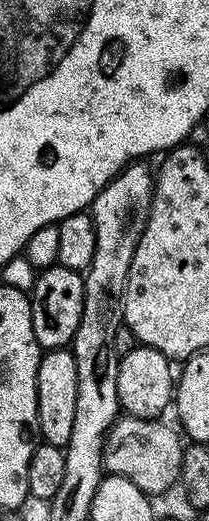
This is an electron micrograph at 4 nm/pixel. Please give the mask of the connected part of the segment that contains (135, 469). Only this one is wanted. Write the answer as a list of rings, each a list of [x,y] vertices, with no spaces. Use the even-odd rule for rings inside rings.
[[[122,415],[106,433],[102,465],[110,475],[127,478],[148,496],[167,491],[180,479],[184,443],[180,433],[163,420]]]

